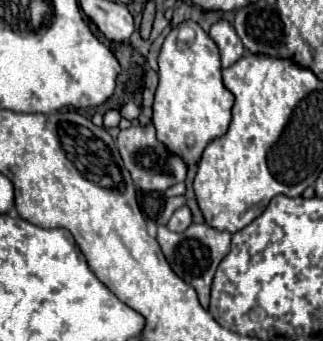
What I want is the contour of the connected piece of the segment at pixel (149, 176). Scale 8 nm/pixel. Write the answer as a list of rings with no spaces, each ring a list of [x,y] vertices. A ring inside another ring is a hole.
[[[154,124],[130,126],[128,130],[120,130],[116,144],[118,144],[118,152],[122,156],[124,168],[130,172],[136,188],[146,190],[146,192],[152,192],[152,190],[164,192],[166,188],[186,180],[188,164],[178,154],[172,154],[170,150],[166,152],[166,146],[162,142],[158,142],[158,138],[154,134]]]

